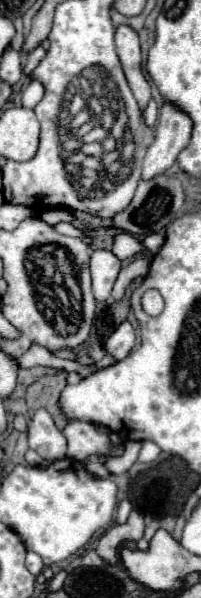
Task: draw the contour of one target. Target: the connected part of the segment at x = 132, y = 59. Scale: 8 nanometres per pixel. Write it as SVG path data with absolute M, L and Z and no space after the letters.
M130 26L116 28L116 52L122 62L126 80L132 88L134 98L138 100L140 110L144 112L150 102L150 84L142 74L142 52L140 52L140 38Z

